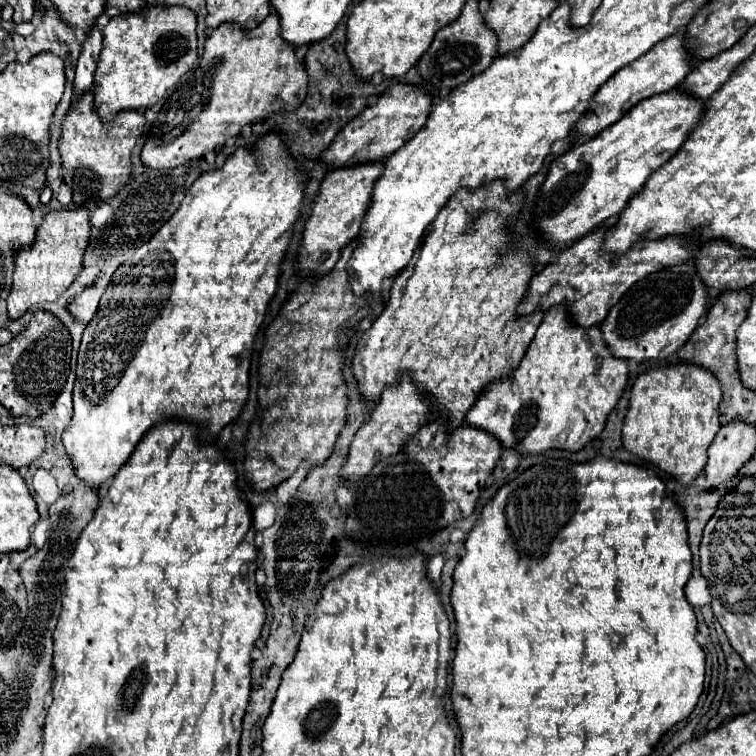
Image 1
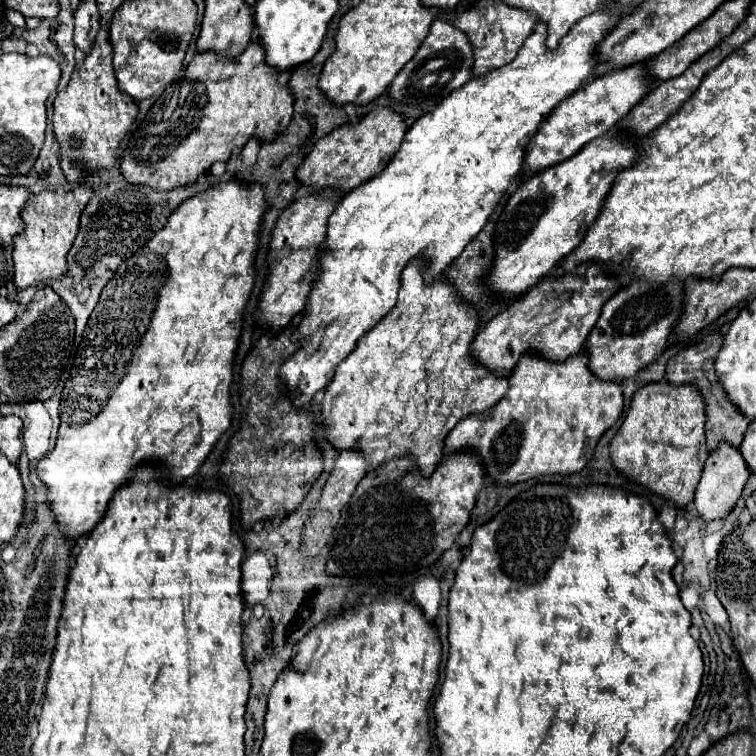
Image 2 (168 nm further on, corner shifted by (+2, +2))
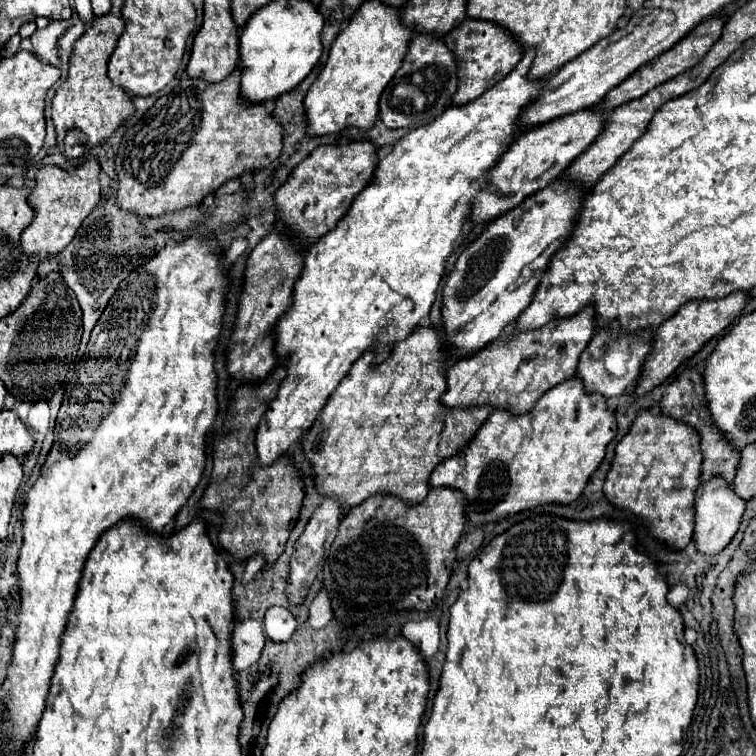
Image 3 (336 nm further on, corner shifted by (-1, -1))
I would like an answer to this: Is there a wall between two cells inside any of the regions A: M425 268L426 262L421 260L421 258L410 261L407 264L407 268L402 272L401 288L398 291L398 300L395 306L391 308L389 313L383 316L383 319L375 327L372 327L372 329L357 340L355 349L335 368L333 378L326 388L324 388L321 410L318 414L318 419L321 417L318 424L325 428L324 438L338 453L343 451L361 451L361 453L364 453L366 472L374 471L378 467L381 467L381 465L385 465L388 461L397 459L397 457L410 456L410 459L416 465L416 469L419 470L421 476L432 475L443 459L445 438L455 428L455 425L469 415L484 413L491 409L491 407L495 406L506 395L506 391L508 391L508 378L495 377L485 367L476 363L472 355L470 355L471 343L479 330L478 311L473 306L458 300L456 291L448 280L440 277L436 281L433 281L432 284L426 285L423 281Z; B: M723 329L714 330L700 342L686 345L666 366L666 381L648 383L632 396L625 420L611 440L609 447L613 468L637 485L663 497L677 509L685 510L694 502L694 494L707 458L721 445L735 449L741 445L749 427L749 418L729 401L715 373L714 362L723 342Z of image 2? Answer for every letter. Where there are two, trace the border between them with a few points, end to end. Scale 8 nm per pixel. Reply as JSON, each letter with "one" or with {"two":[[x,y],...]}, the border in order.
{"A":"one","B":{"two":[[666,379],[675,386],[688,384],[697,389],[704,405],[705,448],[710,453]]}}

